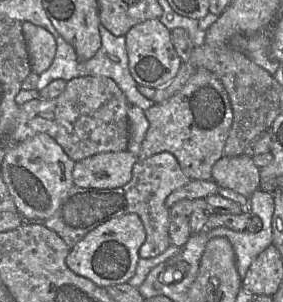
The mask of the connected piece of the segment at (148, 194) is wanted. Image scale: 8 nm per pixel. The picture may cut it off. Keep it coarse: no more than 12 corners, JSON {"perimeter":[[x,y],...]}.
{"perimeter":[[176,157],[138,160],[122,187],[73,185],[42,223],[71,249],[106,221],[136,213],[141,258],[171,244],[166,198],[191,179]]}

